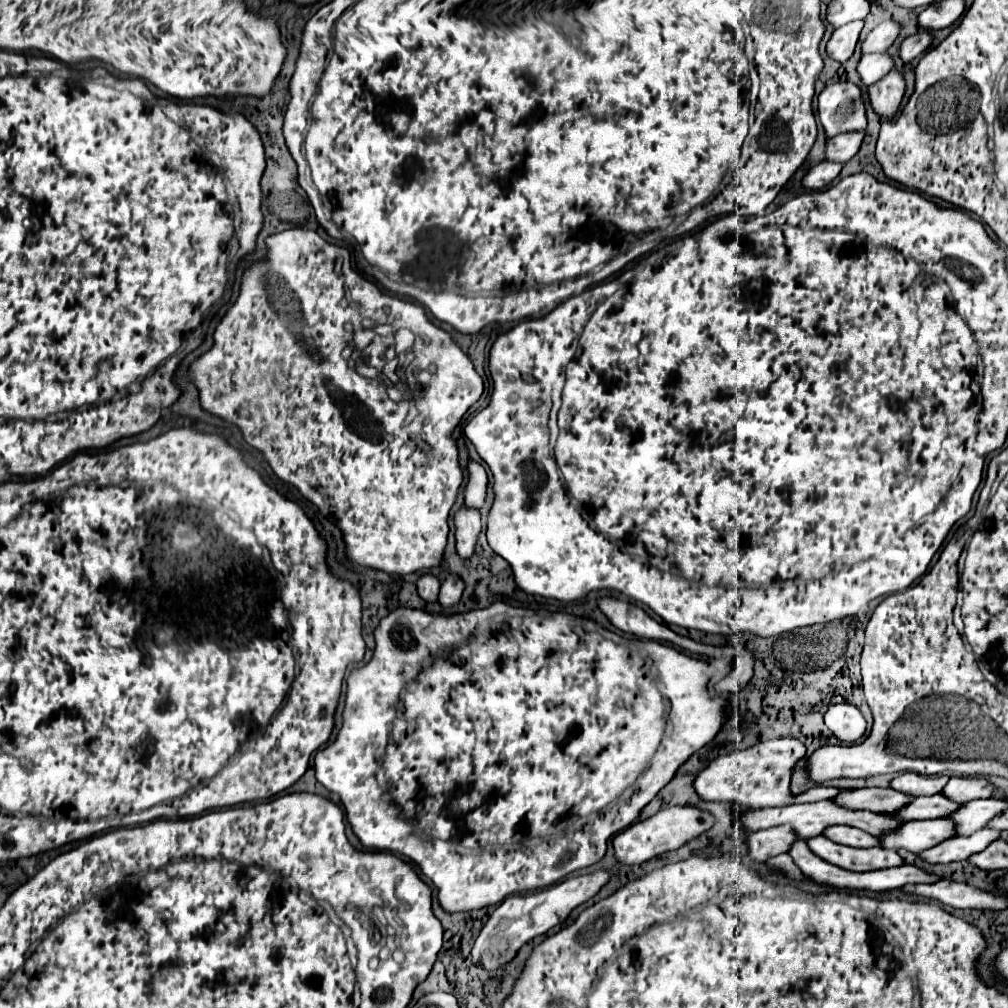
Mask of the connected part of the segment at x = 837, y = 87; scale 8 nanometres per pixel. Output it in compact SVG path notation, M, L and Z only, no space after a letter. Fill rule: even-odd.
M835 82L825 86L817 98L817 112L827 138L841 132L865 130L867 126L861 90L851 82Z

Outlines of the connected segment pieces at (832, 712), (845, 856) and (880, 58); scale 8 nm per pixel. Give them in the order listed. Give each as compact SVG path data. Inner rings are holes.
M835 704L825 712L825 726L841 740L855 742L865 734L865 718L851 704Z
M823 836L809 838L807 846L819 858L823 858L835 866L841 866L845 870L853 870L853 872L867 872L867 870L879 870L879 868L903 864L903 858L895 850L851 848L851 846L835 844Z
M865 54L857 64L857 74L861 76L865 86L879 82L893 70L893 60L887 54Z

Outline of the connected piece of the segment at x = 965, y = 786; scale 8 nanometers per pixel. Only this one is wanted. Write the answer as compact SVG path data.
M953 776L949 778L947 786L943 788L943 796L947 796L951 802L971 802L975 798L989 798L993 796L993 784L989 784L985 778L963 778Z

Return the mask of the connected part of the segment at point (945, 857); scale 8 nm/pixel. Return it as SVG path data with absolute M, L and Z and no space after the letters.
M985 828L971 836L947 838L937 846L921 850L917 856L929 864L949 864L957 860L967 860L975 850L983 850L983 846L987 846L987 842L993 842L995 838L999 838L999 832Z

